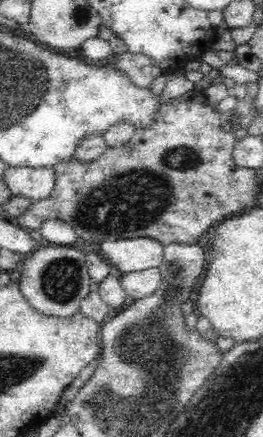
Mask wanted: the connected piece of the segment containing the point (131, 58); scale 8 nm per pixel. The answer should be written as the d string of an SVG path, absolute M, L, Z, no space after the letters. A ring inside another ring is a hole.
M130 52L118 55L118 61L112 61L110 67L124 72L132 84L142 88L150 87L152 81L164 73L150 60L150 57Z

